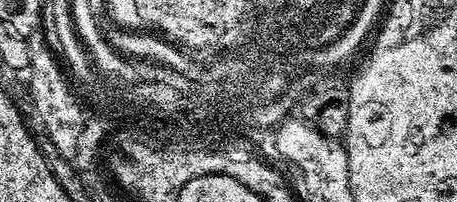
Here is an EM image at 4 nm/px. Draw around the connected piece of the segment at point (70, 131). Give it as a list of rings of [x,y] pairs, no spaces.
[[[36,33],[27,39],[27,43],[31,54],[29,75],[31,75],[31,103],[35,106],[35,115],[39,118],[48,141],[55,146],[56,153],[66,161],[71,161],[79,152],[81,131],[85,127],[85,110],[83,111],[82,105],[75,100],[75,95],[71,92],[72,84],[56,52],[49,46],[46,36],[43,33]]]

